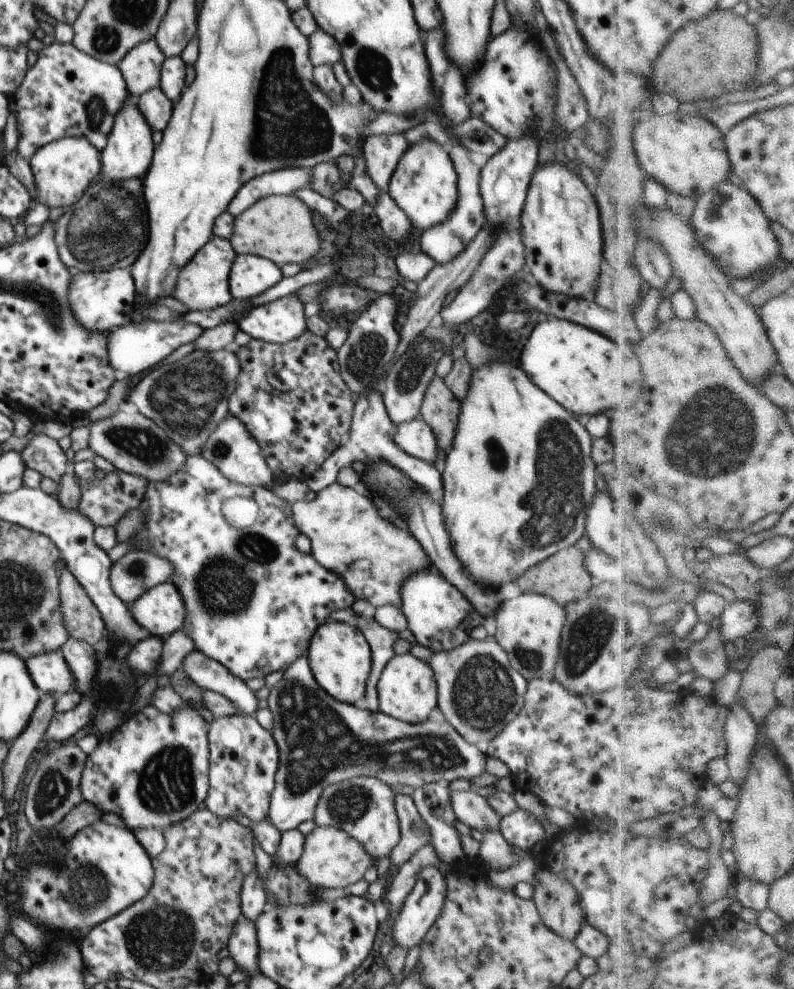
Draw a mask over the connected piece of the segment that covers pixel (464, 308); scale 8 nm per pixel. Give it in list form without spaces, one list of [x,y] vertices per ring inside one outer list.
[[[530,136],[520,140],[510,140],[506,150],[500,150],[496,156],[488,160],[480,176],[480,196],[484,200],[484,212],[488,222],[498,226],[498,240],[490,248],[472,273],[468,284],[458,288],[456,297],[448,306],[442,308],[439,316],[452,327],[464,324],[478,316],[483,310],[488,310],[494,294],[520,270],[524,268],[524,244],[520,240],[520,212],[526,200],[526,192],[536,170],[538,162],[538,142]]]

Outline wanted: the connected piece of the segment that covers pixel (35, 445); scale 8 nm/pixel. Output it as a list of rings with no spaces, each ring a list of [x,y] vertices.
[[[37,435],[21,451],[21,457],[28,469],[34,469],[43,477],[60,482],[67,471],[68,458],[57,440],[46,435]]]

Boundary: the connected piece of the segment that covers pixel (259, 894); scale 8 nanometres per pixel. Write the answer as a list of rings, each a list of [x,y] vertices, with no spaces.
[[[256,870],[249,872],[243,880],[240,898],[241,911],[244,919],[255,921],[268,907],[263,878]]]

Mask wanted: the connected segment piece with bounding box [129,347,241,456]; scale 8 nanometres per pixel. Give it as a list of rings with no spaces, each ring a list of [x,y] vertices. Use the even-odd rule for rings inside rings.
[[[233,347],[216,352],[194,349],[172,364],[162,364],[142,375],[130,396],[136,408],[153,420],[190,456],[199,454],[203,442],[229,412],[229,396],[241,373],[239,358]]]

